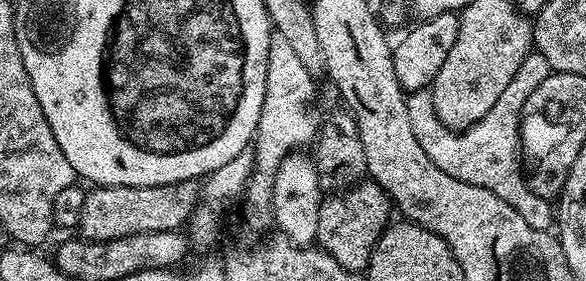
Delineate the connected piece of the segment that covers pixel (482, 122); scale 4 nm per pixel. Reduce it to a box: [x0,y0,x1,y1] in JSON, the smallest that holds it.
[406,51,555,231]

